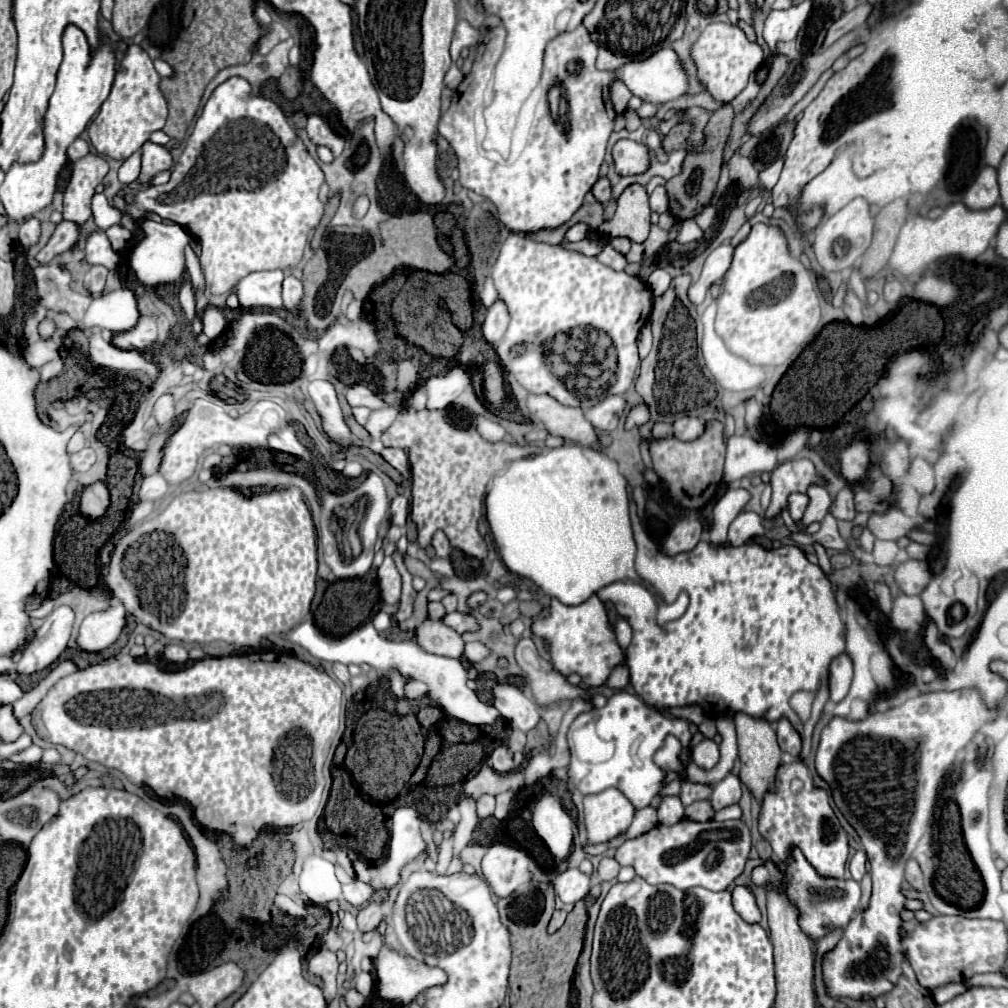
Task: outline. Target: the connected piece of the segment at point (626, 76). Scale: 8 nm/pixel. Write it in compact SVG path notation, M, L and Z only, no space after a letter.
M663 47L655 55L643 59L643 61L631 61L631 63L623 65L619 71L615 71L615 79L625 83L633 95L641 97L643 101L655 103L655 105L677 99L677 97L685 95L685 91L687 91L687 75L685 75L683 67L679 65L677 53L671 47Z

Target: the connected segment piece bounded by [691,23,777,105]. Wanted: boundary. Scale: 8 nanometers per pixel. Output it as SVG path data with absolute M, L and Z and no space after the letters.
M711 23L707 29L699 35L699 39L691 47L691 59L695 61L699 69L699 81L713 95L715 101L721 105L731 103L749 83L749 77L765 65L767 57L775 57L777 51L771 51L771 55L765 53L765 49L759 43L753 43L747 39L747 35L731 23Z

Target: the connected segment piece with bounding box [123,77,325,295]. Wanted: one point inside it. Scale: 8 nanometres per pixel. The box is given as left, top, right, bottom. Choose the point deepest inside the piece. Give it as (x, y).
(245, 186)

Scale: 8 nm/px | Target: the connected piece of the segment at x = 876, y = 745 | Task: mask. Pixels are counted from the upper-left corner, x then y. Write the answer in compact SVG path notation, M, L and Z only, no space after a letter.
M977 689L929 691L919 693L917 697L909 697L899 707L887 709L883 713L871 713L861 721L833 717L831 723L823 729L815 757L817 773L829 783L837 807L861 835L861 843L869 857L873 875L873 893L869 907L857 911L857 915L843 929L843 937L839 939L839 943L823 955L823 981L829 997L869 1001L889 993L899 981L899 975L903 975L901 965L905 959L905 945L901 937L901 911L905 909L907 897L903 895L901 885L905 881L905 865L919 839L931 825L939 785L947 769L953 765L957 751L961 751L985 723L997 719L999 713L999 707L989 709L983 703Z

